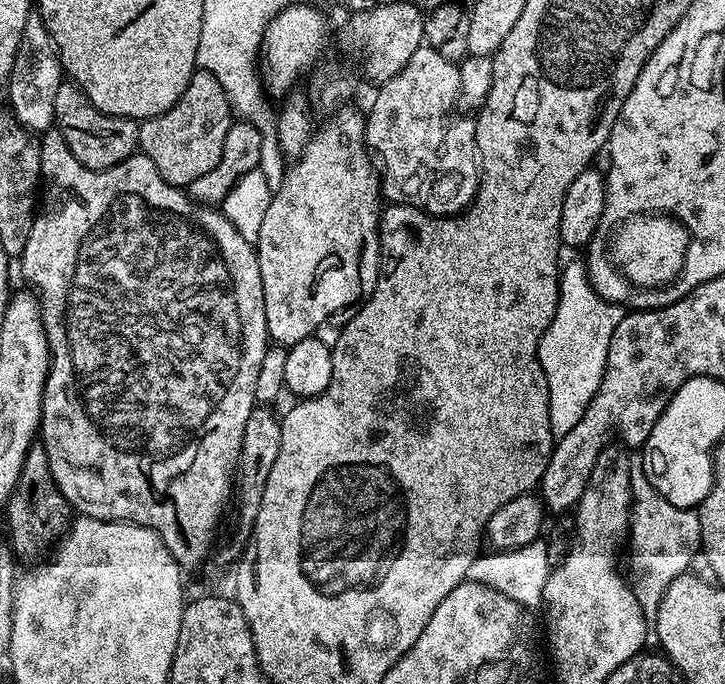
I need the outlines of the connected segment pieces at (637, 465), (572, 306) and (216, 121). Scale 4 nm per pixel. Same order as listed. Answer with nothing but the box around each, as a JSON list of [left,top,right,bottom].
[[630,458,701,614],[536,271,625,437],[139,71,234,189]]

